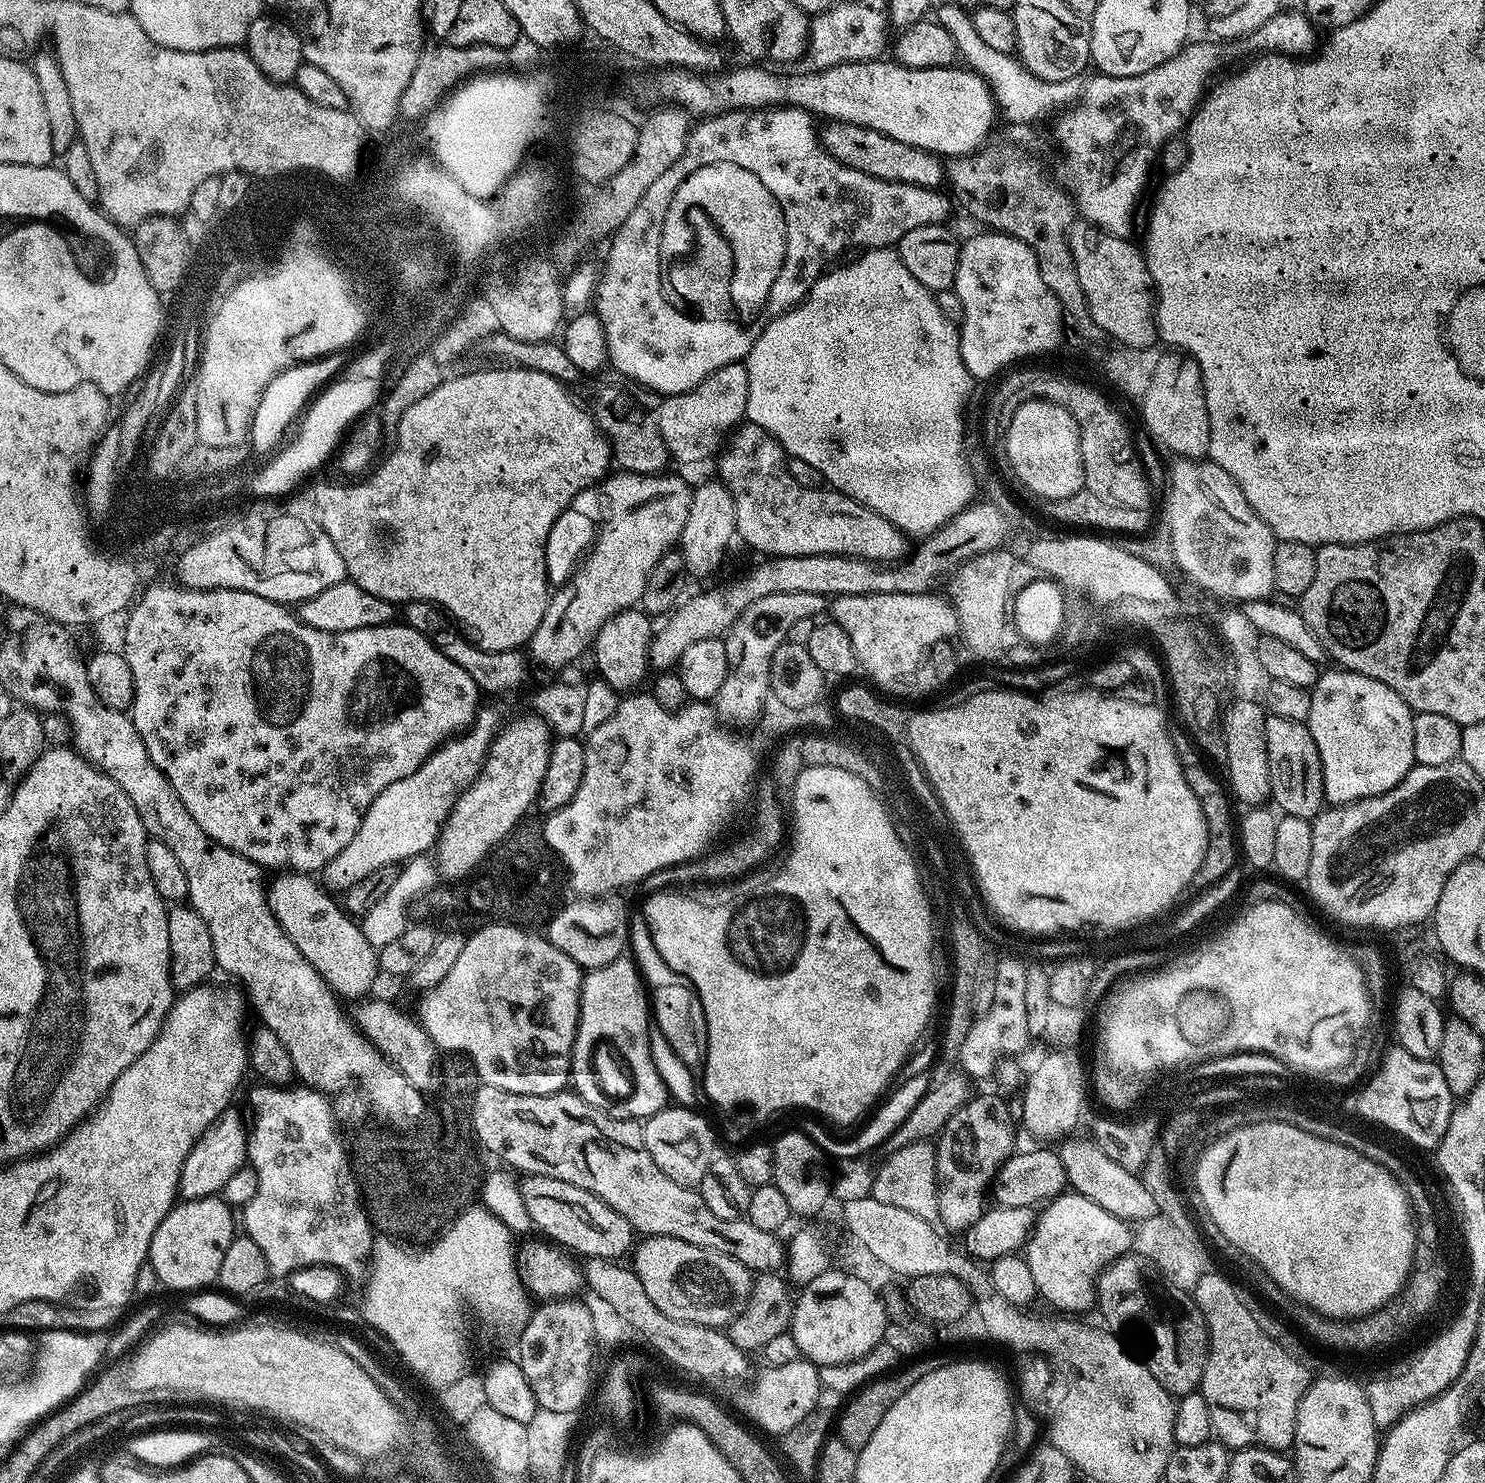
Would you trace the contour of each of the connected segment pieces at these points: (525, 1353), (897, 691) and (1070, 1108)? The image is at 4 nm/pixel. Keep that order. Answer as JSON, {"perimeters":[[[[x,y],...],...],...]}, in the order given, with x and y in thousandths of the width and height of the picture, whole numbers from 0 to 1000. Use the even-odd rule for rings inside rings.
{"perimeters":[[[[372,875],[359,884],[356,893],[349,900],[352,927],[360,937],[362,947],[368,951],[387,951],[393,950],[393,943],[399,936],[399,916],[403,907],[403,890],[388,875]]],[[[570,401],[569,402],[562,403],[559,407],[559,413],[560,410],[560,417],[564,422],[567,422],[567,425],[570,425],[570,428],[572,430],[572,434],[575,435],[575,441],[576,442],[576,446],[580,454],[582,453],[589,461],[593,464],[596,464],[598,467],[601,467],[601,470],[609,471],[612,467],[620,467],[626,463],[628,461],[628,451],[628,448],[625,447],[625,437],[627,434],[630,434],[634,429],[638,429],[641,426],[642,417],[638,410],[636,407],[633,407],[631,405],[623,404],[620,401]]],[[[702,711],[698,717],[698,721],[694,722],[689,732],[690,736],[690,761],[695,766],[698,766],[698,769],[713,769],[716,767],[716,762],[722,759],[725,755],[725,748],[727,747],[728,724],[727,719],[721,712]]]]}

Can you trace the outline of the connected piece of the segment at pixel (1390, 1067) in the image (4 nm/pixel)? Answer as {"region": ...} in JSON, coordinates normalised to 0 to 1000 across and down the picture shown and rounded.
{"region":[[[937,705],[933,711],[929,721],[922,727],[914,739],[914,748],[922,759],[926,755],[932,756],[962,775],[965,775],[965,769],[974,765],[978,746],[979,740],[976,732],[974,732],[974,727],[971,727],[969,717],[952,713],[949,708],[942,705]]]}

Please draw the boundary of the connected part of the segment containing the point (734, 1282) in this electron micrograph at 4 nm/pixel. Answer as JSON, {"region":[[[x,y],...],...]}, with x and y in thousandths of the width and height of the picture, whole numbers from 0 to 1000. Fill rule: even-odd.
{"region":[[[451,833],[433,834],[425,845],[424,854],[432,864],[432,870],[435,870],[438,878],[446,886],[476,895],[487,896],[492,893],[502,881],[508,862],[500,851]]]}

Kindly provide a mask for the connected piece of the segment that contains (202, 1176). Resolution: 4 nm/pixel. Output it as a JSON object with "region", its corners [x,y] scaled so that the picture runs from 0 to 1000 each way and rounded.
{"region":[[[159,746],[153,747],[139,761],[136,767],[133,767],[133,770],[128,775],[123,786],[121,806],[124,809],[133,809],[150,804],[152,797],[155,797],[155,794],[160,792],[160,789],[165,787],[167,781],[168,763],[168,759],[166,755],[164,758],[164,753]]]}

